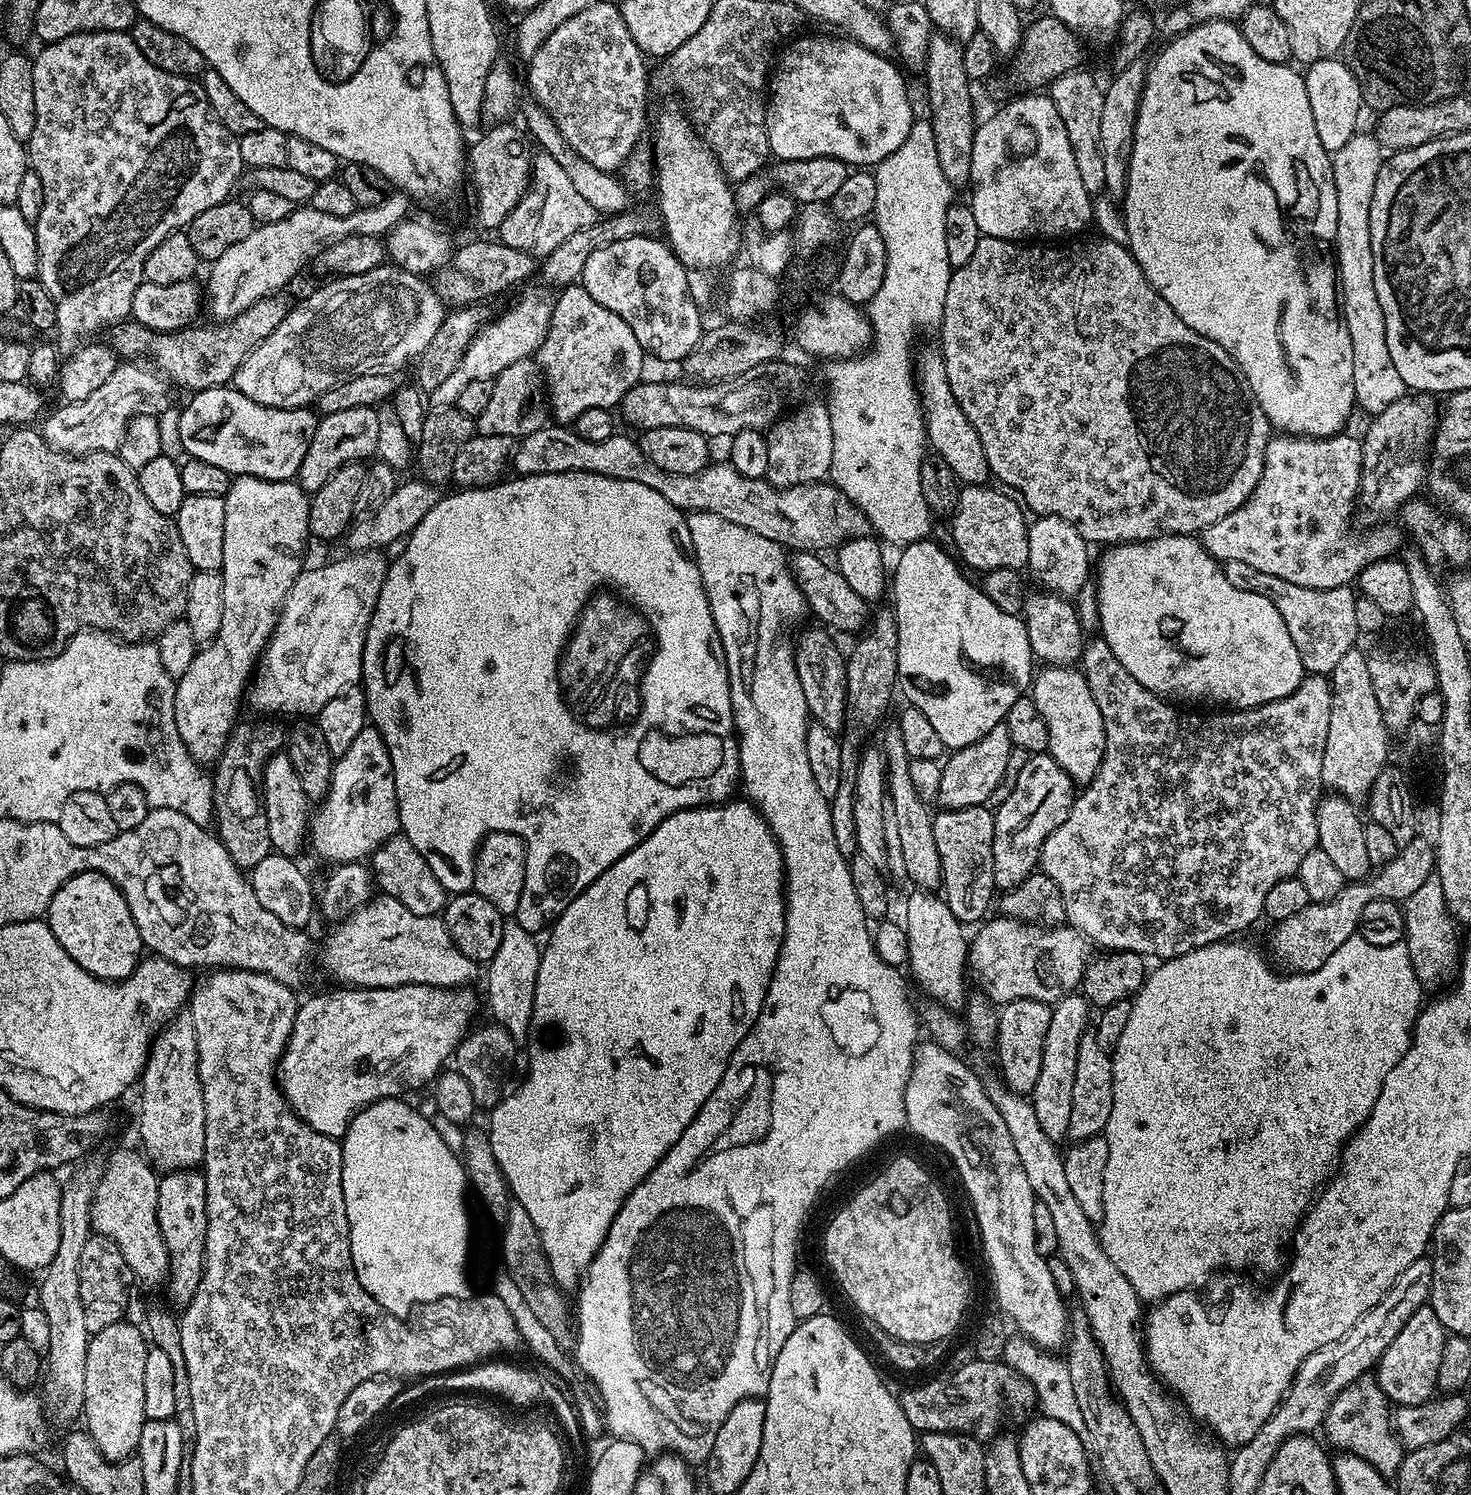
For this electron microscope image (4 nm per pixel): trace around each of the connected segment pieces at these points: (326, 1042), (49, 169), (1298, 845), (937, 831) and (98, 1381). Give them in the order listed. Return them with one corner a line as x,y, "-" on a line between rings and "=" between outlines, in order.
407,984
406,986
394,986
393,988
358,988
355,986
340,986
335,989
337,992
328,992
325,996
312,996
308,1001
301,1003
296,1010
294,1018
294,1030
288,1039
288,1045
278,1065
278,1083
280,1091
288,1099
288,1105
295,1112
302,1122
306,1122
318,1134
326,1134
333,1138
342,1138
348,1133
348,1123
360,1113
366,1106
370,1106
379,1100
391,1100
403,1097
403,1092
416,1092
419,1088
427,1089
440,1075
444,1064
453,1059
460,1041
468,1035
476,1016
476,996
468,986
459,988
435,988
425,984
=
79,32
78,34
70,34
70,38
62,38
53,44
44,44
40,53
35,53
32,61
32,69
34,70
34,134
30,134
30,138
26,142
26,155
31,171
38,174
38,178
42,178
42,214
38,214
38,218
34,221
36,229
36,241
38,242
38,279
42,282
42,286
46,286
46,294
50,294
50,298
54,298
54,310
56,311
56,327
55,331
60,332
59,343
65,344
68,350
75,349
81,342
87,341
91,332
96,332
99,328
107,329
109,326
121,323
132,315
132,303
134,302
134,290
138,290
140,284
145,283
144,263
150,254
150,250
154,250
154,246
158,246
158,242
162,242
162,238
166,238
172,232
179,232
187,229
188,223
198,214
202,214
202,210
210,210
210,206
218,206
218,202
229,199
233,195
232,186
236,179
239,178
240,172
245,171
242,162
242,150
240,142
236,135
230,130
226,130
226,126
222,126
222,122
218,122
218,118
214,114
214,110
210,110
210,102
206,98
206,90
203,83
199,79
191,76
180,76
178,73
167,73
166,70
159,69
146,58
145,54
132,41
128,32
=
1103,638
1089,639
1084,645
1084,657
1080,659
1079,667
1082,669
1086,682
1090,686
1090,694
1094,694
1094,702
1098,702
1098,710
1102,710
1102,722
1106,730
1106,750
1104,757
1100,763
1098,774
1090,783
1083,785
1084,792
1075,797
1072,801
1072,809
1066,818
1066,822
1062,822
1062,826
1058,826
1058,830
1054,830
1054,834
1050,834
1050,838
1046,838
1046,842
1040,851
1039,871
1044,872
1050,878
1054,878
1054,882
1058,882
1058,890
1062,890
1062,902
1064,903
1064,914
1067,923
1071,927
1077,928
1079,932
1093,945
1099,946
1104,950
1115,950
1118,952
1136,952
1139,956
1151,958
1157,956
1157,961
1163,962
1173,960
1179,956
1185,956
1191,952
1197,952
1199,948
1209,948
1212,944
1218,944
1227,941
1235,932
1244,932
1256,919
1264,916
1264,903
1266,902
1266,894
1270,894
1270,890
1274,886
1278,886
1278,882
1293,879
1299,873
1302,866
1302,858
1306,858
1306,854
1310,854
1310,850
1318,847
1318,818
1316,811
1322,799
1322,789
1324,788
1324,779
1322,778
1322,754
1326,750
1326,734
1330,734
1330,706
1332,705
1332,686
1328,676
1317,676
1315,674
1305,675
1304,680
1298,686
1298,690
1294,690
1294,694
1290,694
1286,698
1280,698
1274,702
1266,702
1257,708
1241,708
1239,710
1216,710
1213,716
1199,716
1199,711
1184,710
1188,712
1179,712
1179,707
1173,706
1169,701
1159,697
1155,692
1146,690
1146,686
1142,686
1142,682
1138,682
1138,678
1134,678
1134,674
1130,674
1130,670
1126,670
1126,666
1122,666
1122,662
1118,662
1118,658
1114,658
1114,650
1110,650
1110,646
=
979,804
965,808
946,808
937,811
932,817
934,822
934,842
938,845
938,858
942,862
942,892
946,906
965,926
976,926
989,915
988,907
993,907
998,889
994,882
994,812
993,809
=
127,1319
91,1333
86,1350
86,1394
83,1427
107,1460
129,1459
139,1449
146,1405
142,1402
142,1373
150,1347
145,1333

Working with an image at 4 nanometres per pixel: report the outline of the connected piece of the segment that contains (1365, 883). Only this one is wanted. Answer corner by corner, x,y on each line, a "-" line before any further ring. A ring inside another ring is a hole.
1417,834
1407,846
1397,851
1395,858
1389,864
1383,865
1375,874
1369,875
1368,879
1345,883
1343,890
1334,898
1323,902
1309,902
1306,910
1294,914
1294,918
1286,918
1285,920
1279,921
1273,927
1276,929
1272,932
1271,959
1277,965
1285,964
1288,967
1285,969
1289,973
1313,972
1314,970
1318,970
1324,965
1326,958
1330,958
1330,954
1334,954
1334,950
1338,950
1338,946
1342,946
1342,942
1346,942
1351,936
1357,935
1356,927
1362,918
1362,910
1370,902
1374,902
1375,900
1403,902
1406,898
1410,898
1410,894
1414,894
1414,890
1418,890
1418,886
1422,886
1422,882
1426,882
1426,878
1433,876
1435,866
1436,849
1433,841
1431,839
1423,840
1423,835

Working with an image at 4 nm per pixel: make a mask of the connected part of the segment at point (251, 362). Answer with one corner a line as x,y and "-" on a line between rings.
391,262
380,264
366,274
337,275
329,280
332,281
310,293
297,308
296,305
289,307
286,318
278,322
274,334
246,354
242,366
238,366
231,378
231,387
267,408
309,407
341,380
367,372
400,370
403,364
411,365
426,346
430,346
430,338
434,338
446,315
444,301
438,298
423,275

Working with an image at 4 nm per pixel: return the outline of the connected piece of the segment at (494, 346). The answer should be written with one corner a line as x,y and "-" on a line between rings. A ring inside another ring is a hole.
528,292
525,296
520,296
516,300
516,305
509,310
505,316
497,318
493,324
485,323
480,332
470,342
466,354
460,363
454,366
454,374
442,382
442,386
430,394
430,404
432,408
453,407
470,382
482,382
483,380
495,380
506,366
511,366
513,362
527,360
535,357
540,348
541,342
546,338
552,317
553,301
547,300
540,292

